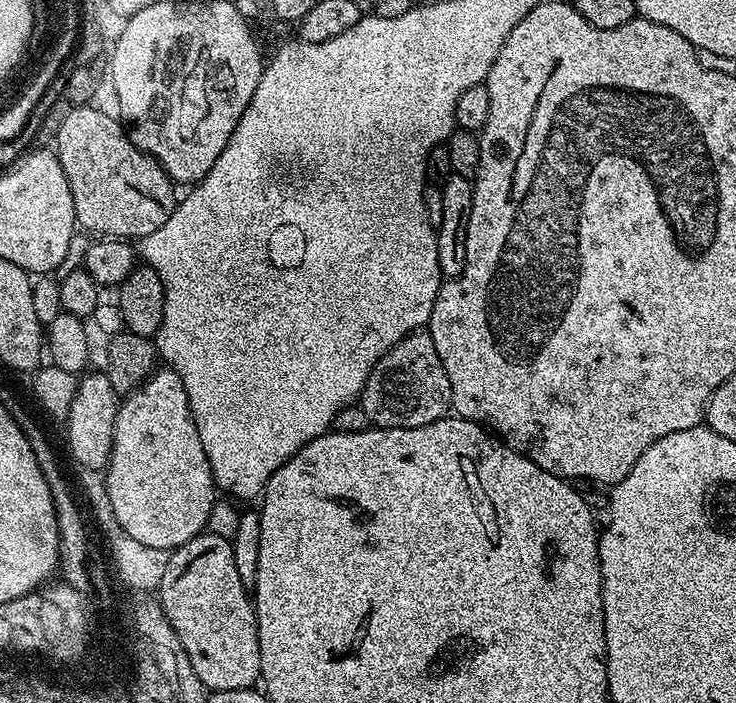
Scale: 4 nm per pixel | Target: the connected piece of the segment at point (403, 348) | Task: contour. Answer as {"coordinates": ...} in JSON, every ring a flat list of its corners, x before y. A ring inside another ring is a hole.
{"coordinates":[[428,331,410,333,379,360,368,376,358,404,366,410,369,425,378,428,426,426,449,415,452,406,450,378,446,378,442,358,438,358]]}

